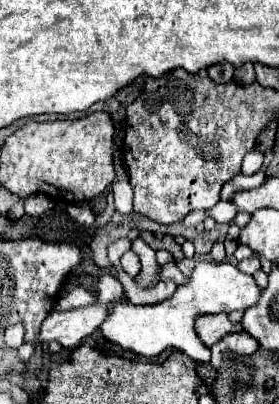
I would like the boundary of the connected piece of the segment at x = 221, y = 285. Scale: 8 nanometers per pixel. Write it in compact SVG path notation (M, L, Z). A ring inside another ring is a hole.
M202 261L196 265L190 281L180 285L176 293L158 303L158 305L116 305L114 313L102 323L102 335L122 345L124 349L132 349L138 355L154 357L160 355L164 349L180 349L192 361L210 363L210 349L202 341L192 341L192 321L204 313L232 313L232 311L246 311L258 303L262 289L256 285L252 275L242 273L238 267L230 263L214 263Z

